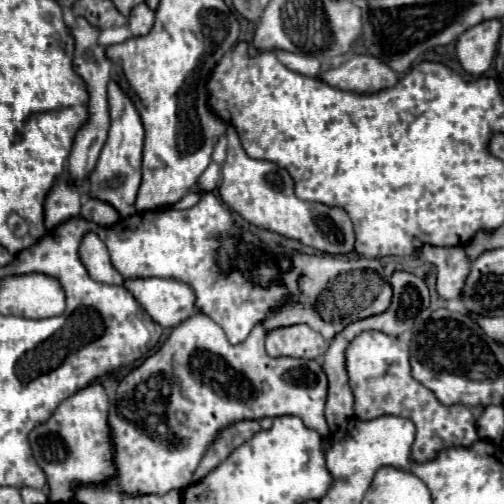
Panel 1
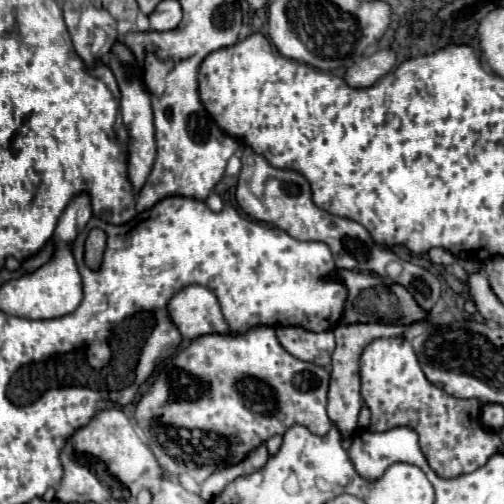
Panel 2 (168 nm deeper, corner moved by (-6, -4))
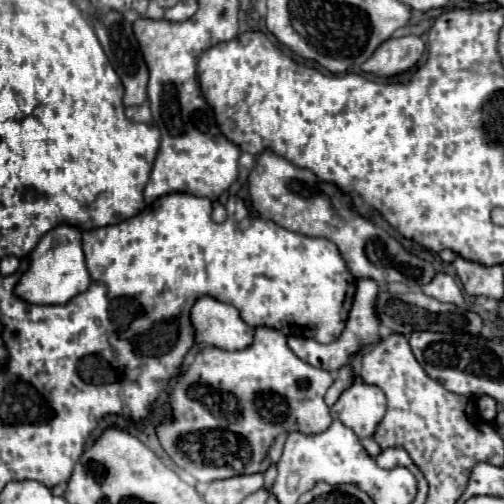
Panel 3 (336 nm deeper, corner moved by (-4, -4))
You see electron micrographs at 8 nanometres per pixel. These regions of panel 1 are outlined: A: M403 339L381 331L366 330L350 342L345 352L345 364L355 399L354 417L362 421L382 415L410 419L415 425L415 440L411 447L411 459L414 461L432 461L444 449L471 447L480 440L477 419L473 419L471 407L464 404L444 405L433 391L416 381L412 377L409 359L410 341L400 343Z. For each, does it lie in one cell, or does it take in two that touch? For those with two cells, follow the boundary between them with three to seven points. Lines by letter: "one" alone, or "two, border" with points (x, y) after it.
A: one

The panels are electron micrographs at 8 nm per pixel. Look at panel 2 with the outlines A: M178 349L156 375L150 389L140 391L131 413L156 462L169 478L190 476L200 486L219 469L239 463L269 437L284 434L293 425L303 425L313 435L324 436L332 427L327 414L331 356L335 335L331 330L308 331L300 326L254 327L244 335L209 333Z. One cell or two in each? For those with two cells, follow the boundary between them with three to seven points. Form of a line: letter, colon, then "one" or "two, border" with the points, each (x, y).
A: two, border (275, 328), (275, 337), (291, 354), (301, 360), (314, 362), (329, 368)

